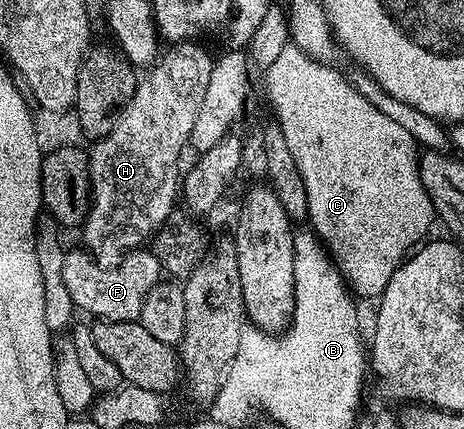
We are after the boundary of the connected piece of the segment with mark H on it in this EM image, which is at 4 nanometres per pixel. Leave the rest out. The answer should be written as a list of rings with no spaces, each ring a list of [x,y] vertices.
[[[188,41],[168,46],[160,54],[157,62],[138,80],[133,97],[115,118],[113,129],[104,139],[94,140],[89,151],[89,173],[91,174],[91,207],[81,224],[82,246],[92,259],[104,265],[114,265],[129,251],[144,246],[154,240],[159,230],[172,218],[171,210],[181,191],[181,167],[179,158],[191,141],[193,121],[201,113],[201,101],[209,86],[209,76],[213,74],[215,59],[203,48],[199,41]]]

